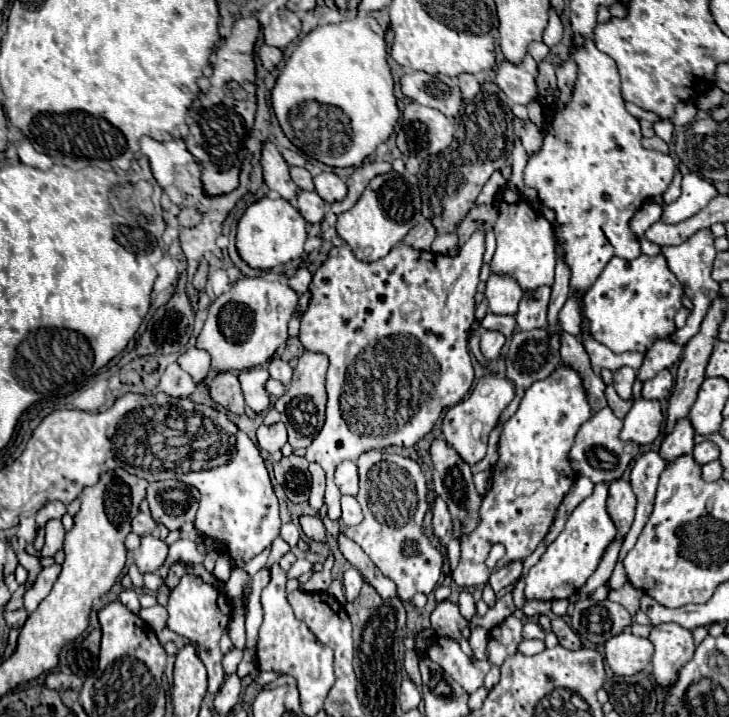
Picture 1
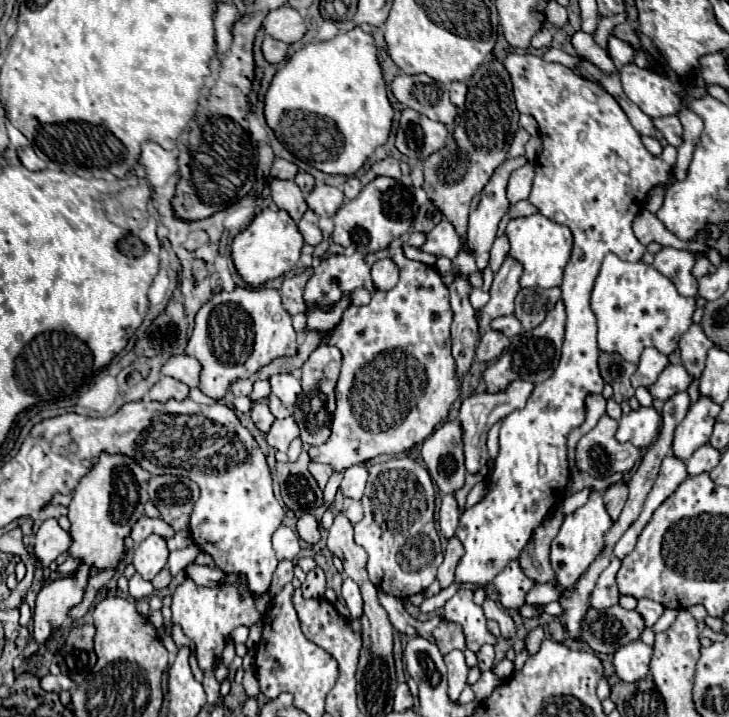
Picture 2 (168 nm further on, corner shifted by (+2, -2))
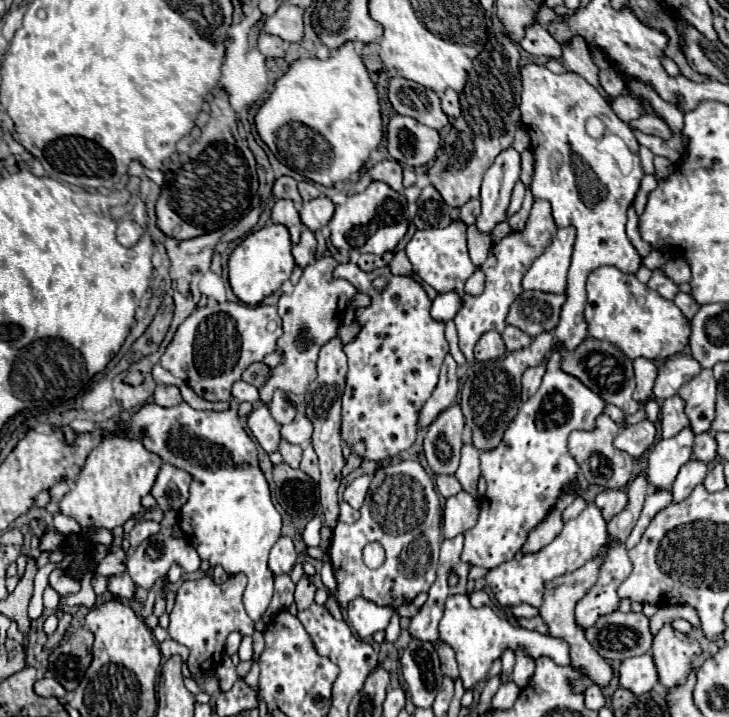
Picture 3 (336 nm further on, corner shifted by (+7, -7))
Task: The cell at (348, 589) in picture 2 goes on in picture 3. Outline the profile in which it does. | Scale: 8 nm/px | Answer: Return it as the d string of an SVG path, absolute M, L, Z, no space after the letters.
M356 596L346 608L348 620L360 638L366 638L378 630L384 630L390 622L392 612L394 612L392 608L378 606L372 600L366 600L364 596Z

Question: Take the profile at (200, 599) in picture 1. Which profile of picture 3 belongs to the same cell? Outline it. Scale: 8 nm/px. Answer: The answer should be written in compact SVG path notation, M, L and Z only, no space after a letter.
M210 574L198 580L186 580L180 584L174 600L174 608L170 612L170 636L184 644L190 650L188 670L190 672L206 672L220 664L224 642L230 632L240 632L244 636L254 634L254 620L246 614L242 606L242 592L246 588L246 576L238 574L228 578L224 584L214 584Z

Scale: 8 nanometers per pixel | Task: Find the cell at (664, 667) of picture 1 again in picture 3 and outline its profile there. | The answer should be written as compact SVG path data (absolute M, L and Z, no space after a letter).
M666 624L652 642L652 658L658 670L658 680L666 692L684 684L702 654L700 644L688 634L676 632Z

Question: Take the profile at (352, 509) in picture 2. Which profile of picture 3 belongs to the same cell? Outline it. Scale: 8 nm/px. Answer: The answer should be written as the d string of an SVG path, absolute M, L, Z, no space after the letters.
M340 502L340 516L338 516L338 520L340 522L346 522L346 524L352 524L352 522L356 522L358 520L358 516L360 516L360 512L358 510L354 510L348 502Z

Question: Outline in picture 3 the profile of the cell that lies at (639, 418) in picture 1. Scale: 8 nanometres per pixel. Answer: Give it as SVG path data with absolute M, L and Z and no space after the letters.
M642 420L634 426L622 428L614 440L614 446L622 452L628 452L634 458L640 458L654 442L654 436L656 436L654 424L650 420Z

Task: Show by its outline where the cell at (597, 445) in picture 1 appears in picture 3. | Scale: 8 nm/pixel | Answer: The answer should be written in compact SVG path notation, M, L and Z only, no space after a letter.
M602 414L596 420L596 426L592 430L574 430L570 434L570 438L568 438L570 454L578 462L580 472L588 484L600 484L606 488L622 488L630 480L634 458L612 446L612 440L614 440L614 436L618 436L618 432L620 432L620 426L610 416Z

